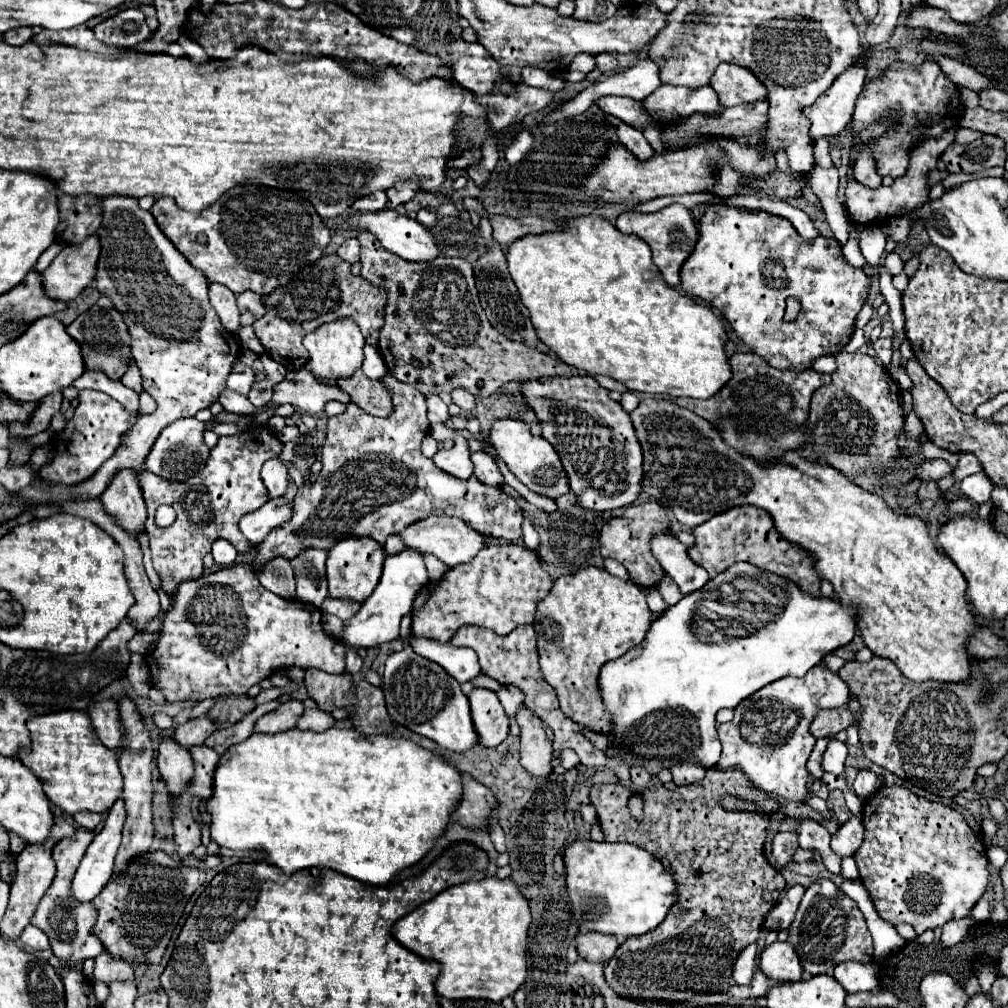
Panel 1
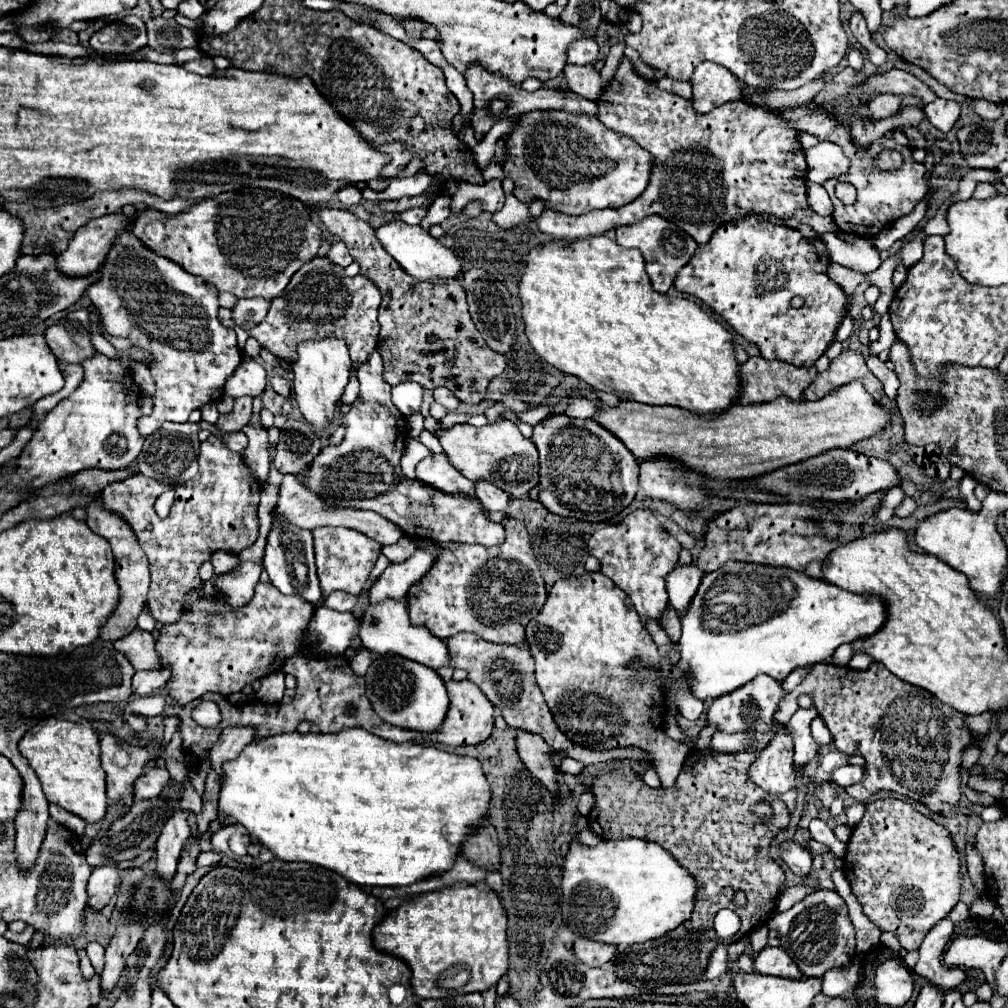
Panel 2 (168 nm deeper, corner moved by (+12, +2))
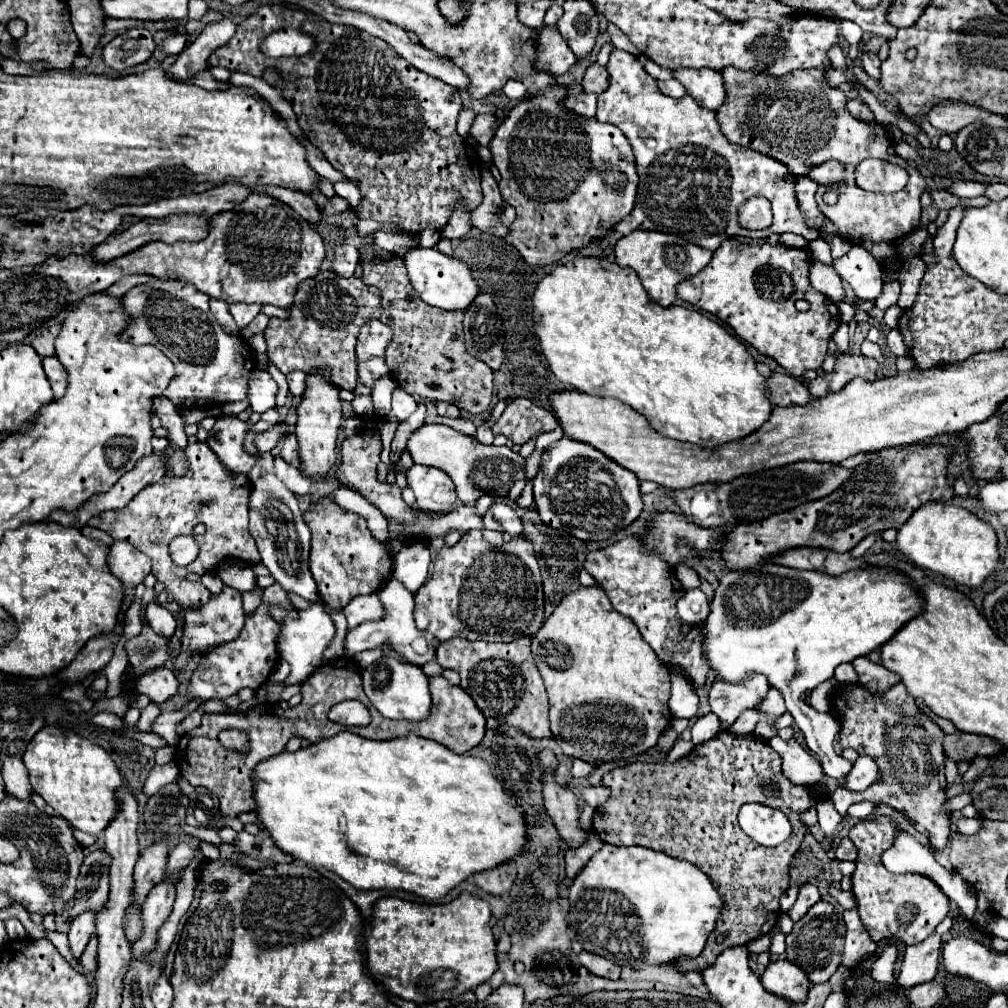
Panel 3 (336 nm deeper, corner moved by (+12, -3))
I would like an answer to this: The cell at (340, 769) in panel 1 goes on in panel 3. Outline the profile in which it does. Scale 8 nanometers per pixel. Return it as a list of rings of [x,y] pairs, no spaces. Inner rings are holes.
[[[342,731],[334,737],[308,745],[304,749],[298,749],[296,753],[282,751],[276,757],[270,757],[262,761],[256,771],[252,773],[252,781],[256,783],[256,813],[262,821],[260,829],[270,831],[276,845],[292,855],[296,861],[302,861],[306,865],[324,867],[336,875],[340,875],[344,881],[348,881],[356,889],[400,889],[414,895],[420,895],[424,899],[442,899],[446,897],[458,883],[466,881],[470,875],[480,873],[484,869],[494,869],[496,865],[502,865],[504,861],[512,861],[516,855],[526,851],[526,821],[524,811],[520,809],[516,797],[512,797],[506,789],[502,789],[500,781],[492,775],[490,765],[482,761],[480,757],[472,755],[456,755],[454,751],[446,749],[444,745],[436,741],[428,741],[416,735],[390,739],[390,741],[370,741],[364,737],[358,737],[354,733]]]

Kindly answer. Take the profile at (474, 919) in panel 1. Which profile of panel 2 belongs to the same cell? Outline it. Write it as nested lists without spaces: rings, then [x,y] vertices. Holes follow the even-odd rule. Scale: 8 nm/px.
[[[462,884],[420,894],[410,902],[404,902],[374,928],[372,938],[378,950],[402,958],[410,966],[410,982],[418,998],[450,998],[468,992],[484,992],[496,986],[498,980],[508,972],[510,950],[506,926],[508,914],[502,906],[502,898],[494,890],[482,890],[476,884]]]

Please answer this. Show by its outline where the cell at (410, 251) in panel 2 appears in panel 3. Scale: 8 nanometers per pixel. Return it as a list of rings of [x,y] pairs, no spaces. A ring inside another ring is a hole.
[[[412,249],[410,253],[406,253],[404,257],[410,281],[414,285],[414,289],[420,293],[420,297],[434,307],[440,307],[444,311],[466,311],[468,305],[472,305],[472,301],[476,299],[476,295],[480,293],[472,271],[454,257],[442,255],[438,249]]]

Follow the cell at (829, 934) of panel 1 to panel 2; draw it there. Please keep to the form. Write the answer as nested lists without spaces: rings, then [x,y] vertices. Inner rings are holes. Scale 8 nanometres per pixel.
[[[816,890],[790,910],[774,912],[768,920],[768,928],[778,930],[780,946],[792,956],[804,976],[822,978],[826,970],[850,964],[856,952],[856,932],[848,918],[848,906],[834,890]]]

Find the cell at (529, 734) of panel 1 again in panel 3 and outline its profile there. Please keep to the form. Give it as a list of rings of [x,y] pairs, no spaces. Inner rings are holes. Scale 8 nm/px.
[[[552,751],[540,753],[540,765],[544,765],[544,805],[548,809],[548,815],[552,817],[560,837],[568,843],[568,847],[576,849],[588,839],[592,827],[584,831],[584,827],[580,825],[576,795],[570,795],[570,791],[566,791],[554,781],[552,777],[552,769],[556,767],[554,753]]]

